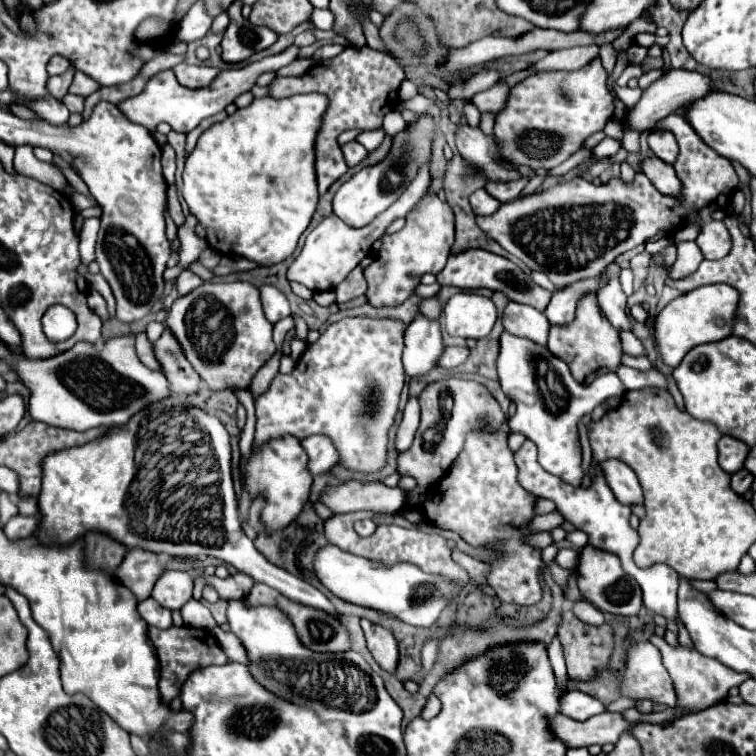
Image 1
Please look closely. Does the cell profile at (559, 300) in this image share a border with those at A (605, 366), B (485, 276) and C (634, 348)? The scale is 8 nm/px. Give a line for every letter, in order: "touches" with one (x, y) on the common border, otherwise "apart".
A: touches (575, 311)
B: touches (548, 303)
C: apart

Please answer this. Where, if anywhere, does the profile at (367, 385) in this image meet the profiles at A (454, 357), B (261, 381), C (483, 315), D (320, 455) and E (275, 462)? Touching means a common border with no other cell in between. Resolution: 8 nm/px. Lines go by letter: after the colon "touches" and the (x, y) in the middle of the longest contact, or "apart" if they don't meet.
A: apart
B: touches (268, 387)
C: apart
D: touches (330, 438)
E: touches (278, 437)

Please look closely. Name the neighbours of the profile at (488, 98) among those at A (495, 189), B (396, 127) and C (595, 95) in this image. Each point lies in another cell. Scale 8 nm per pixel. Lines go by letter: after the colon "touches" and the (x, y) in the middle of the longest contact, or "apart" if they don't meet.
A: apart
B: apart
C: touches (507, 102)

